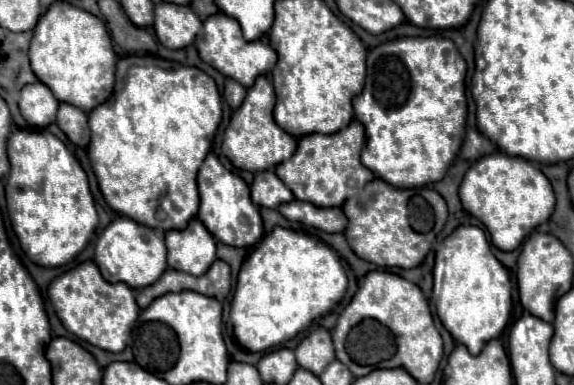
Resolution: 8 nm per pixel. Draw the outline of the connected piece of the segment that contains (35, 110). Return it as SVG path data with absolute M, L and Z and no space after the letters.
M33 82L33 84L27 84L21 88L19 110L31 126L45 128L51 122L55 122L57 108L59 108L59 102L53 96L53 92L49 92L49 88L45 88L45 84Z

